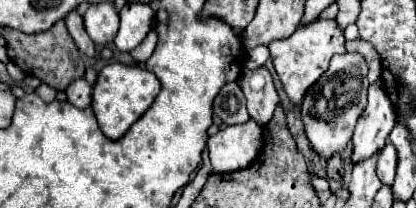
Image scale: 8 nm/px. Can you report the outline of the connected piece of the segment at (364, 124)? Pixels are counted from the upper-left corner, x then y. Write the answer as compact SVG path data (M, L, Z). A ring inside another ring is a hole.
M379 79L375 85L369 87L369 103L353 131L351 163L361 163L371 155L379 153L387 145L387 137L395 121L397 117L393 113L393 105L383 91L383 81Z

